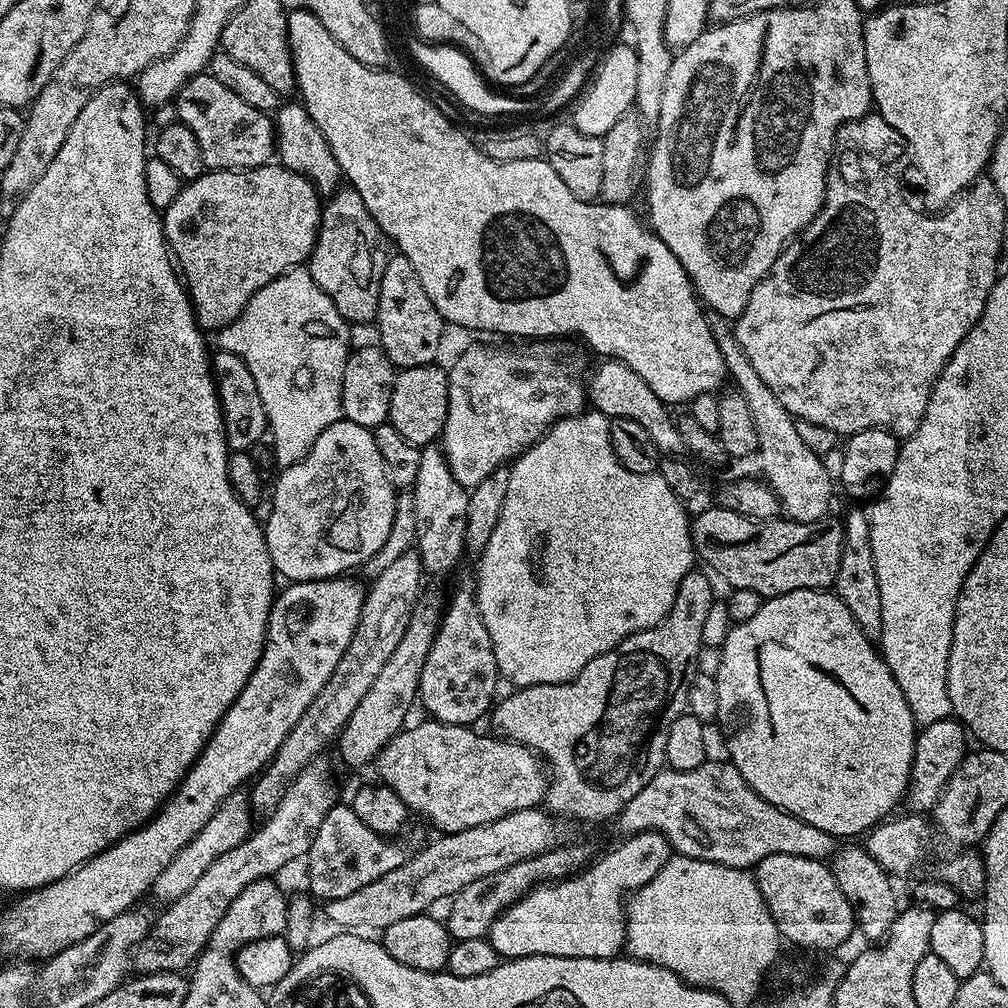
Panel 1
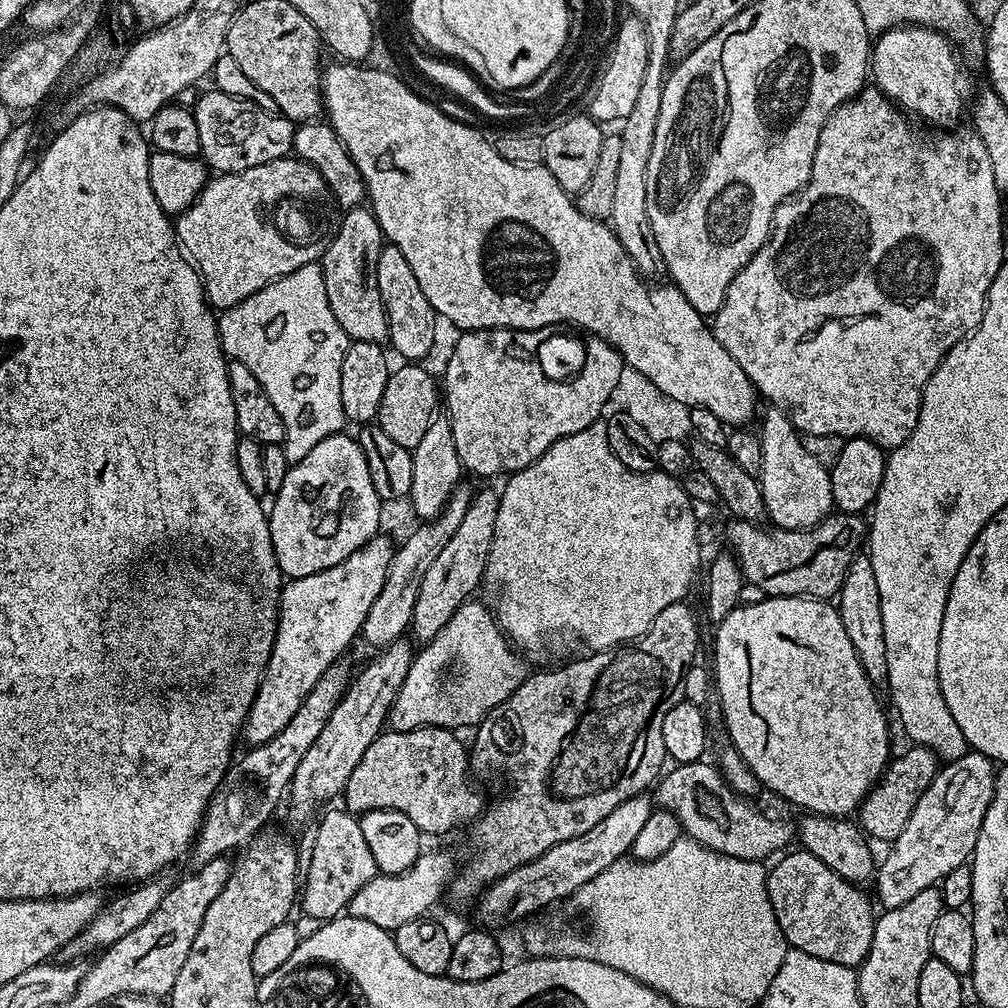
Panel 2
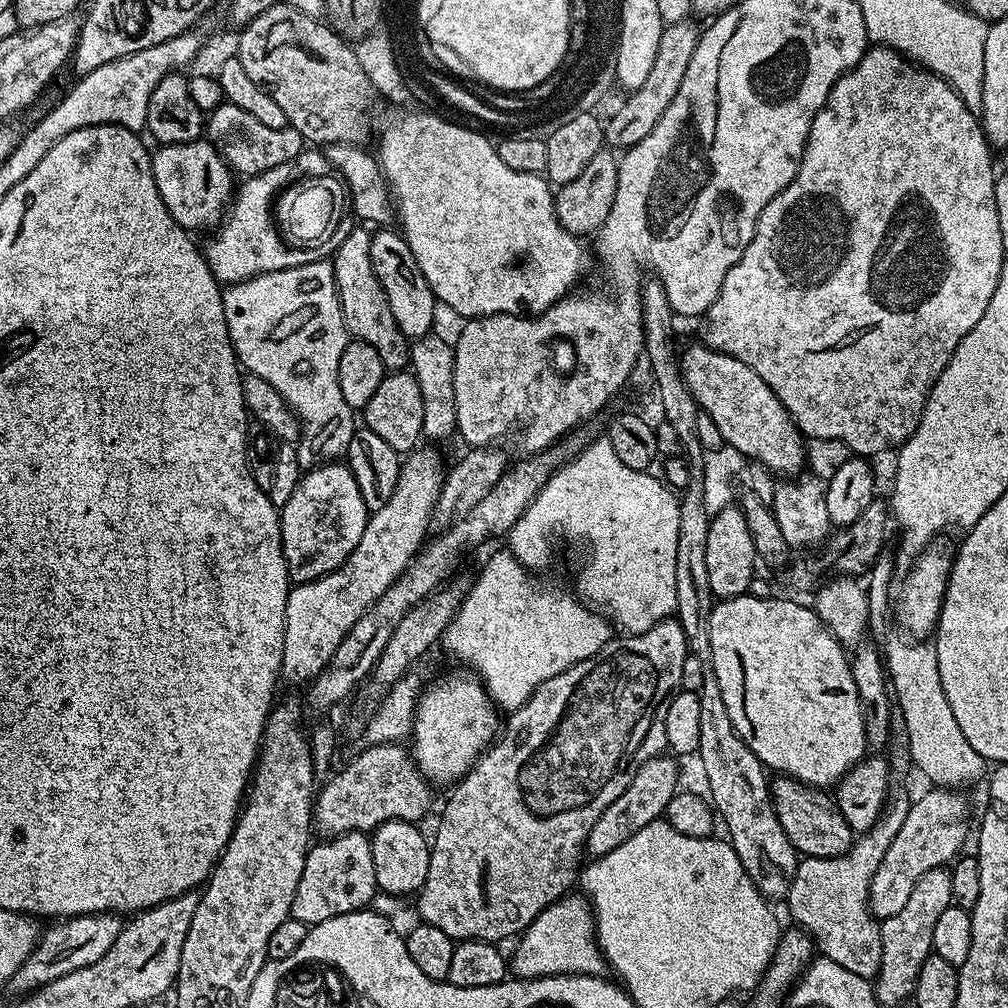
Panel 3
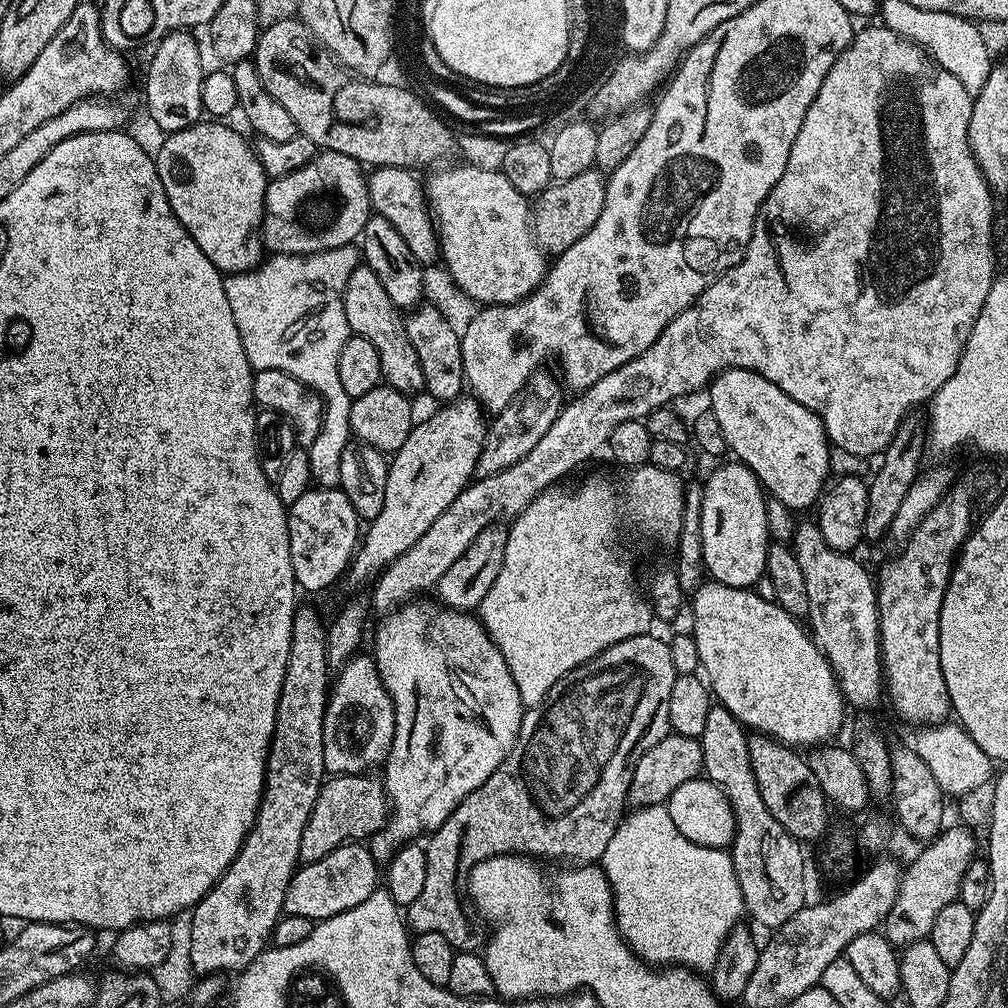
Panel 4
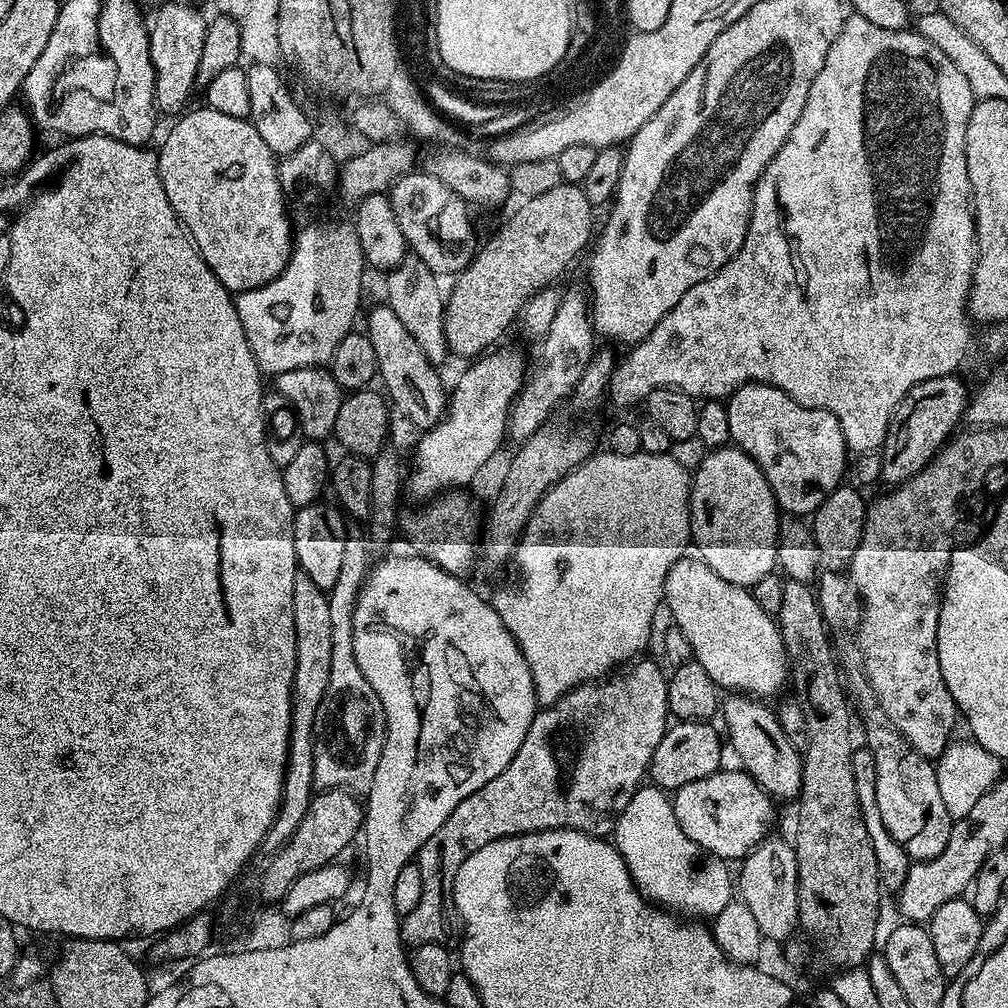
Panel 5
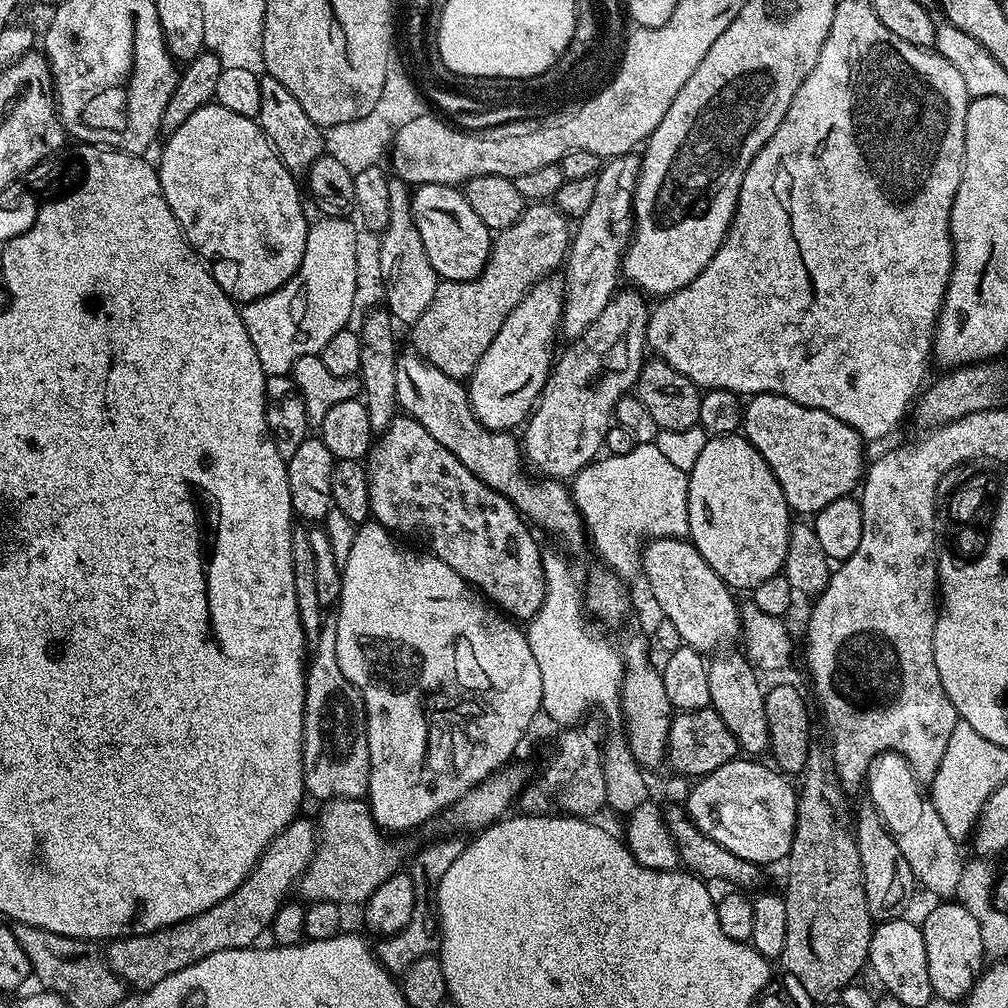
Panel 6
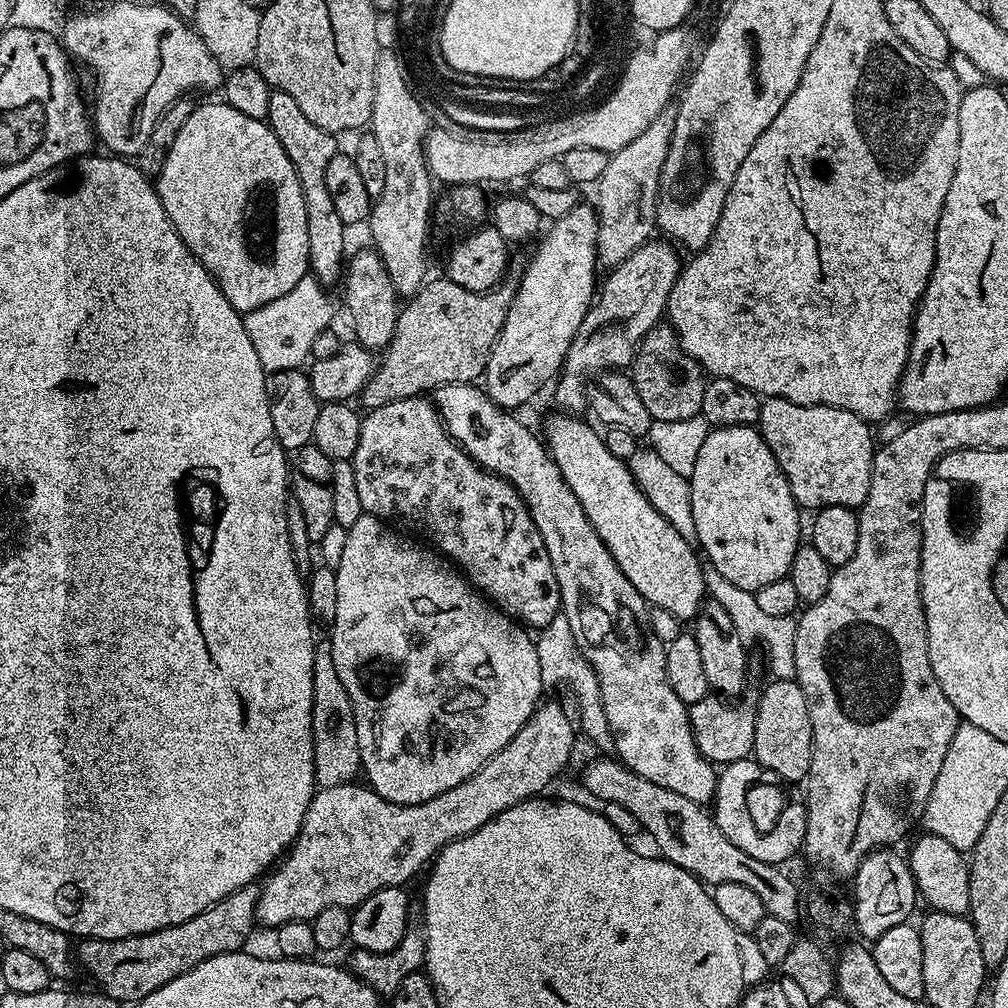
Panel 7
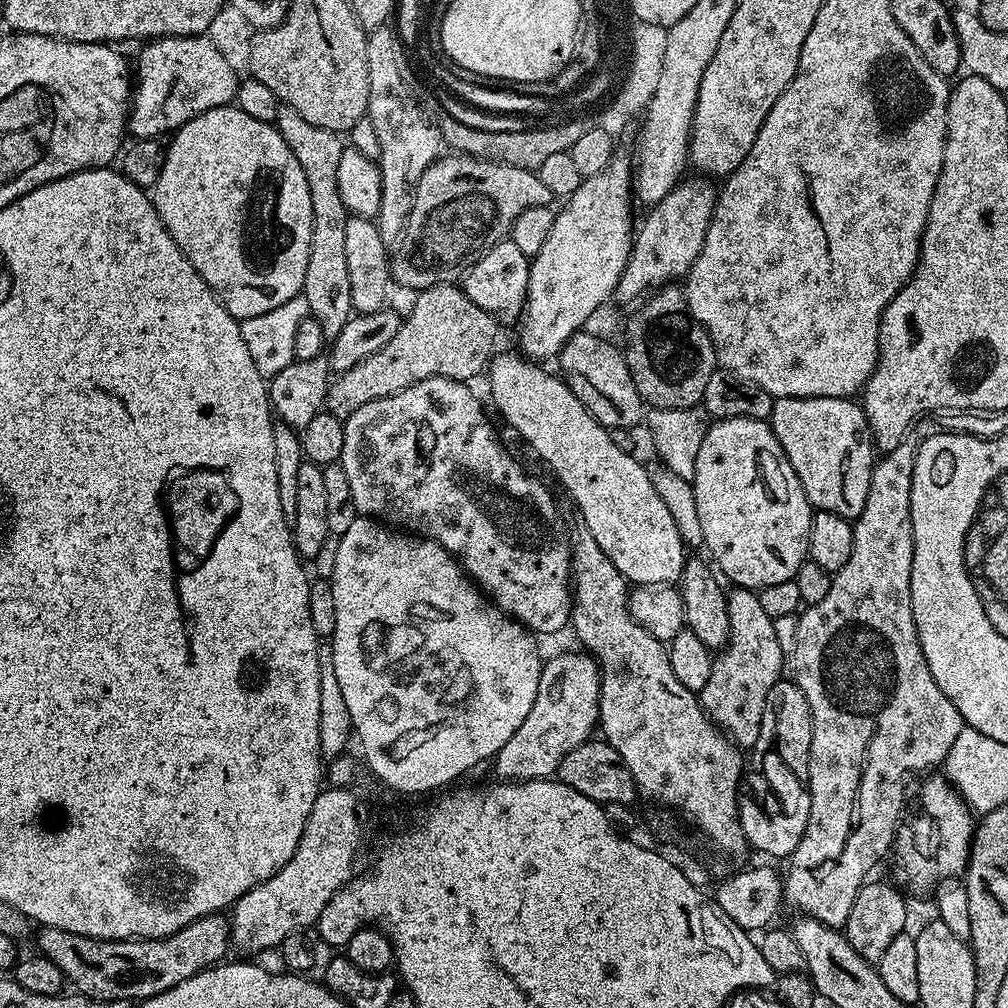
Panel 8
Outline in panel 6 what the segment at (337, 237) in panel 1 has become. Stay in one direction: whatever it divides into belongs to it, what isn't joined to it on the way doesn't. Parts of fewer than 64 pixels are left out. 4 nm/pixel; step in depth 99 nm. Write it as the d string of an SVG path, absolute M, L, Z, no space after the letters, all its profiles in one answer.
M411 350L401 351L397 355L396 366L396 403L402 409L403 415L414 417L428 433L438 438L438 442L442 442L442 446L446 446L446 450L450 450L450 454L454 454L454 458L458 458L458 462L462 462L462 466L466 466L483 484L488 484L496 492L501 492L537 529L540 527L544 532L553 532L568 548L580 548L586 544L584 520L572 500L571 491L561 481L533 478L522 455L521 441L517 437L515 440L512 437L515 435L511 431L492 432L486 426L482 426L482 422L478 422L474 414L472 403L468 401L467 387L461 381L455 380L453 376L442 374L442 370L427 364L417 352Z

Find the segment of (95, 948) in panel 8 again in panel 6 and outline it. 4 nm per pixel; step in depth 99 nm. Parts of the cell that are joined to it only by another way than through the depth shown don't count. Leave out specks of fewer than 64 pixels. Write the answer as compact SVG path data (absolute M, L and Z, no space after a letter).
M304 819L291 820L286 830L272 839L242 886L238 886L234 894L222 898L222 902L210 906L210 910L194 918L186 918L169 928L107 941L106 959L116 977L124 981L129 989L147 990L158 986L162 978L170 978L170 974L178 974L178 970L186 970L186 966L194 966L194 962L210 958L210 954L253 947L259 941L256 939L271 929L272 920L281 904L289 899L288 891L291 888L293 891L316 853L317 825Z

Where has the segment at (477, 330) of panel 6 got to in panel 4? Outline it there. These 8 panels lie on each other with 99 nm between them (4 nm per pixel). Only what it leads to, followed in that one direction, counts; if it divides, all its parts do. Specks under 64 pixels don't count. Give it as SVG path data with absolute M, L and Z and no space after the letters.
M591 167L582 174L578 174L578 178L549 184L546 191L535 197L534 207L531 209L532 231L535 232L536 241L539 242L545 253L559 254L566 251L570 246L574 246L574 242L578 242L578 238L582 238L582 234L586 234L592 229L594 222L598 222L598 214L602 214L602 206L606 202L605 180L605 173Z

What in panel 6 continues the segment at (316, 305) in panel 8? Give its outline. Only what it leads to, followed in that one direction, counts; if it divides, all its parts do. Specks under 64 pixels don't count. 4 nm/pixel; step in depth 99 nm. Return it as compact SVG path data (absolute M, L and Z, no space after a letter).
M264 74L260 76L261 96L258 98L258 123L260 129L268 135L272 149L278 154L278 158L286 166L286 170L293 176L303 177L314 166L319 156L325 155L324 131L306 115L302 105L298 103L294 94L278 82L278 78Z

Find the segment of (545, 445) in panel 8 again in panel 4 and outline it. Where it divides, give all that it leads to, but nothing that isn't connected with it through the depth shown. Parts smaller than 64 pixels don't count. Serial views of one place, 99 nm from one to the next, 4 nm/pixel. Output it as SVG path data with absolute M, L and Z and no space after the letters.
M704 582L700 584L697 590L691 593L690 608L691 604L693 620L690 634L698 646L698 658L700 659L700 667L703 675L710 685L710 691L713 697L715 697L721 705L728 708L730 714L736 716L745 729L751 730L753 733L761 736L773 736L774 739L779 740L780 743L797 750L812 750L817 746L824 746L829 742L835 741L832 739L839 734L840 727L844 724L844 708L846 709L846 701L842 693L840 693L840 682L836 679L836 675L832 673L828 659L824 657L824 653L820 651L820 647L818 647L816 641L812 639L809 629L805 627L797 617L786 614L786 610L782 610L777 603L771 604L762 598L758 598L758 594L755 590L735 588L734 586L726 586L725 584L715 582Z

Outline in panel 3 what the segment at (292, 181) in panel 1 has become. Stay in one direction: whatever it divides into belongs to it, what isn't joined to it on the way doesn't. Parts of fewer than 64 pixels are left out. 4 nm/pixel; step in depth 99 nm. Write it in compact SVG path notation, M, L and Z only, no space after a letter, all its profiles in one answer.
M305 150L289 164L274 166L274 170L247 177L243 181L244 185L235 189L224 219L211 233L213 236L208 248L203 249L214 278L221 285L237 284L263 272L302 266L335 253L336 247L332 244L320 244L320 232L304 232L300 224L292 224L292 220L300 220L300 216L296 216L296 212L300 212L300 200L296 200L296 204L292 204L292 200L272 200L280 184L288 184L288 180L300 180L304 172L324 172L327 161L323 151Z

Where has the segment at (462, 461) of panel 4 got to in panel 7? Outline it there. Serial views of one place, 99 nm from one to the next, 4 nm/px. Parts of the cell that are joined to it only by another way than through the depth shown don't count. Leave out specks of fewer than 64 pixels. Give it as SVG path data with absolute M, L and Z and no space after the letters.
M581 202L574 210L570 210L562 218L551 221L548 233L543 233L544 241L536 248L532 261L524 268L524 277L514 288L512 305L508 308L506 322L502 322L502 330L490 350L488 364L484 367L482 387L491 400L499 408L520 410L527 400L536 396L536 391L544 383L555 381L559 377L566 354L572 345L574 334L578 334L578 326L582 326L582 318L586 318L588 309L598 292L598 276L596 280L596 209L591 203Z

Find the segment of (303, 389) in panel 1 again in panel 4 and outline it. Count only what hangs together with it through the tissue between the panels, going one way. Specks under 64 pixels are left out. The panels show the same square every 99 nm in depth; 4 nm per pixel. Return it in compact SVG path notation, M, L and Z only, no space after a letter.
M350 242L346 246L308 252L304 256L272 254L249 272L234 272L224 276L226 298L230 301L234 323L238 326L238 338L242 338L242 350L246 350L246 358L252 363L253 369L256 372L282 370L298 378L298 382L310 386L326 401L318 438L314 438L314 442L306 450L310 458L312 479L322 488L335 488L339 485L342 450L346 450L349 440L353 439L350 406L354 397L346 394L346 389L338 378L338 354L342 354L342 346L346 346L350 335L344 309L346 282L361 260L357 245Z

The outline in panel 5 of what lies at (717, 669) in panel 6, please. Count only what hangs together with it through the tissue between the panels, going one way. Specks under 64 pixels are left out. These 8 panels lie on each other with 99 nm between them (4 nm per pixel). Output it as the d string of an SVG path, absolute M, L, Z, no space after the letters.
M728 694L722 700L722 716L724 712L724 728L726 744L732 747L734 755L740 759L739 767L751 776L754 782L773 801L795 801L800 795L802 786L802 752L792 745L793 737L784 732L777 720L777 713L768 709L763 699L747 694Z

